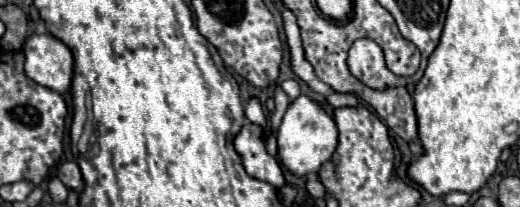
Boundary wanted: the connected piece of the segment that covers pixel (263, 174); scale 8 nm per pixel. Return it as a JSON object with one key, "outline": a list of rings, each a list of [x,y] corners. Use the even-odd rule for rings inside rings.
{"outline":[[[245,124],[241,128],[239,136],[235,138],[235,148],[243,156],[243,166],[247,168],[247,174],[259,180],[267,180],[275,188],[285,186],[283,170],[277,160],[267,154],[263,130],[257,124]]]}

